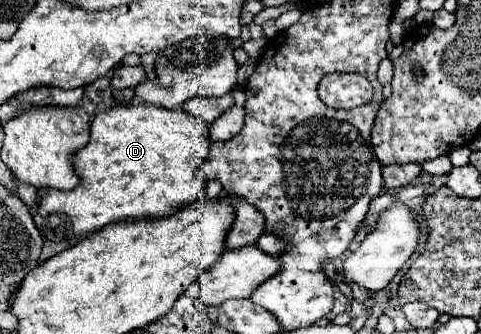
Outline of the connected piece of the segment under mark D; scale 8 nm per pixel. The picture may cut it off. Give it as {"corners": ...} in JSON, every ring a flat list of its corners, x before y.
{"corners":[[118,104,106,112,96,114,90,128,90,144,82,148,76,158,76,172,82,182,70,192,58,190,40,190,38,204,32,208,34,222,42,234,42,238,60,242,78,238,84,232,96,232,102,226,122,220,122,218,146,218,146,216,168,216,176,208,190,204,204,196,206,180,200,176,200,164,208,158,210,138,208,128,202,120,196,120,190,112,184,110,168,110,160,106,144,106,144,104]]}

